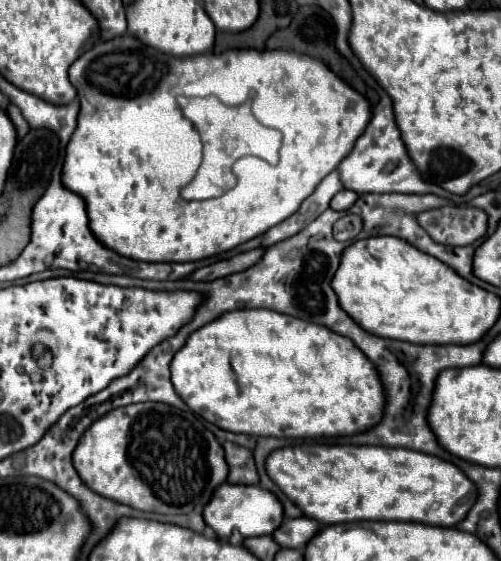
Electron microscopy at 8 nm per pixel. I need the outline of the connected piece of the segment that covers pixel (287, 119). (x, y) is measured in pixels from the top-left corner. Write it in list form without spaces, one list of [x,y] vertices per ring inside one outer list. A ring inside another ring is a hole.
[[[116,36],[112,40],[102,40],[98,42],[94,48],[90,48],[88,52],[84,52],[72,66],[70,66],[70,82],[76,86],[78,96],[80,96],[80,116],[78,116],[78,128],[74,132],[74,136],[68,142],[66,148],[66,162],[62,168],[62,182],[66,188],[74,190],[76,194],[80,194],[86,200],[86,208],[88,208],[88,218],[90,218],[90,228],[94,232],[94,236],[98,236],[98,240],[116,250],[118,254],[126,256],[126,258],[134,258],[134,260],[142,260],[142,262],[194,262],[194,260],[202,260],[214,254],[222,254],[254,236],[264,234],[268,228],[280,224],[282,220],[286,220],[288,216],[292,216],[304,198],[308,198],[314,188],[320,184],[320,180],[330,174],[332,170],[338,168],[338,164],[350,154],[350,148],[354,148],[356,138],[364,132],[366,124],[370,122],[372,110],[370,110],[370,102],[356,92],[354,88],[350,88],[342,78],[338,78],[322,60],[316,60],[312,56],[306,54],[296,54],[296,52],[288,52],[288,50],[255,50],[255,49],[230,49],[220,54],[206,53],[200,56],[190,56],[190,58],[178,58],[172,54],[164,54],[148,44],[142,44],[138,38],[134,36]],[[176,94],[178,96],[218,96],[222,102],[226,104],[242,104],[246,100],[250,100],[250,110],[254,114],[254,118],[260,124],[266,124],[270,128],[276,128],[282,132],[282,148],[280,148],[280,162],[270,164],[258,156],[242,156],[238,158],[234,164],[234,176],[236,176],[236,186],[232,190],[228,190],[226,194],[218,196],[218,198],[208,198],[208,200],[182,200],[180,196],[180,186],[178,186],[178,130],[182,130],[180,124],[180,108],[176,102]]]

